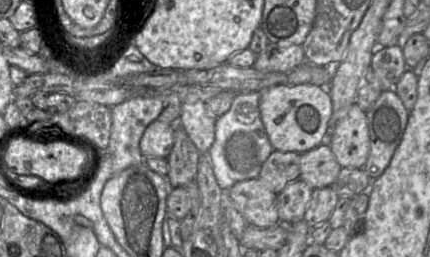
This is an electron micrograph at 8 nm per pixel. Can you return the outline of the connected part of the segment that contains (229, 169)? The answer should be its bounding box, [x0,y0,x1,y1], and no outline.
[208,92,274,190]

